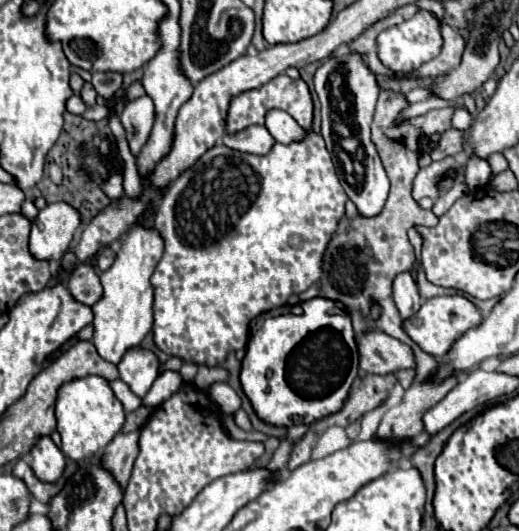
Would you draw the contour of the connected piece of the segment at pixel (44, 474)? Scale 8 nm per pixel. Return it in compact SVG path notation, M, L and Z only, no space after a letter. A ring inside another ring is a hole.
M44 435L44 439L38 439L34 443L30 457L32 457L30 467L40 481L54 483L64 471L64 457L62 457L60 449L54 445L54 441L46 435Z

